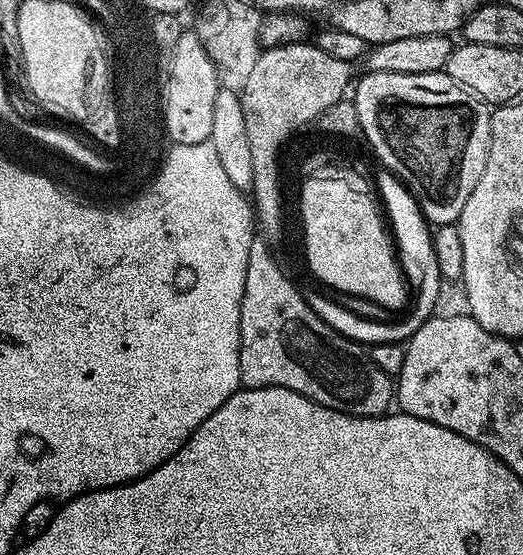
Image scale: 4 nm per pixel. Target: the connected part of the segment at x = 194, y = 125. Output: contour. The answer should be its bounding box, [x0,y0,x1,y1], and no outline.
[161,31,221,147]

